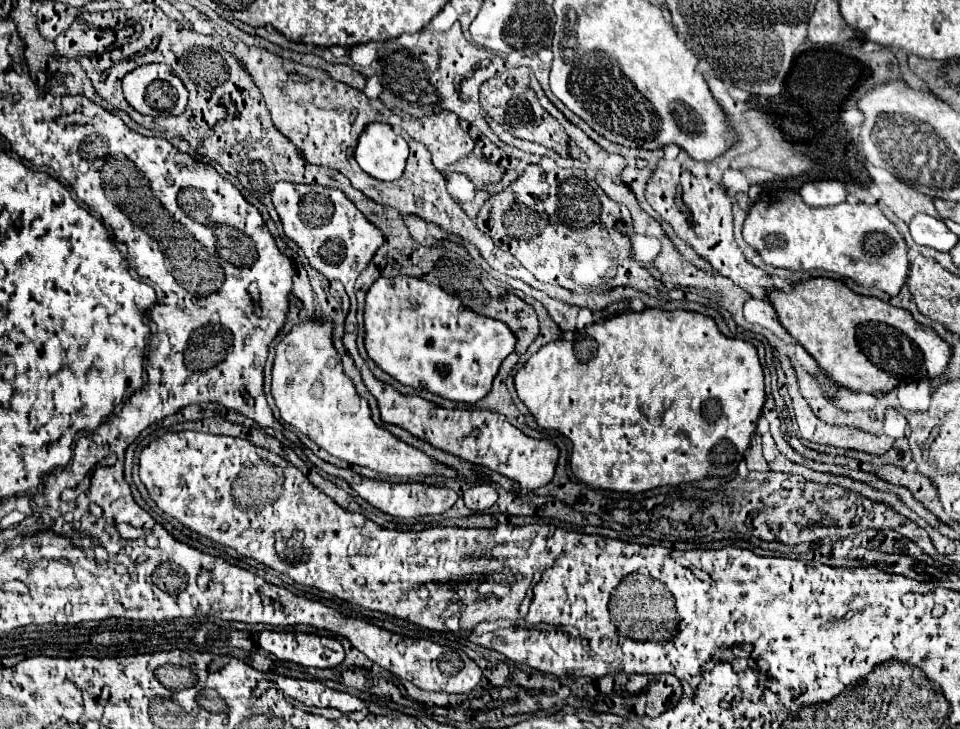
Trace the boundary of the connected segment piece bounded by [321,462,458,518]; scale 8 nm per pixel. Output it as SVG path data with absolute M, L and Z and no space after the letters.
M327 462L321 464L321 470L343 478L371 506L379 508L385 514L397 516L397 518L417 518L417 516L425 516L425 514L441 514L445 510L449 510L458 499L458 495L454 490L445 490L445 488L437 488L437 486L427 486L427 484L419 484L419 482L393 484L393 482L385 482L385 480L373 480L373 478L359 476L351 468L339 468L339 466L333 466L333 464L327 464Z

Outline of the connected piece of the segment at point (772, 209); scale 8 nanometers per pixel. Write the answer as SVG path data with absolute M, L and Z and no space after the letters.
M787 192L785 198L773 204L765 204L765 198L751 204L747 218L743 222L743 238L745 242L759 252L765 264L789 268L789 270L825 270L835 272L841 278L851 278L861 286L877 286L879 290L887 292L889 296L899 294L901 286L909 274L909 260L907 260L907 244L899 234L897 226L877 208L869 204L849 204L843 202L839 206L829 208L811 208L807 206L797 192Z

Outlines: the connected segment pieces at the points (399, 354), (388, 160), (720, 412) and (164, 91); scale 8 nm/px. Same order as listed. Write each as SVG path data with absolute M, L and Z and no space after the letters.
M377 278L365 298L365 350L369 358L401 384L417 388L425 382L429 392L455 402L475 404L487 396L501 362L515 350L515 342L517 338L507 324L463 308L461 300L421 278Z
M371 122L363 128L355 150L357 164L377 180L397 180L405 170L407 140L389 124Z
M645 308L643 312L623 312L611 318L603 318L583 330L577 330L573 340L559 338L555 342L539 348L515 374L515 388L519 398L525 402L529 412L535 416L537 424L547 430L557 430L573 442L571 454L571 472L585 484L601 490L615 492L645 492L657 486L677 486L681 482L701 480L705 476L729 476L735 472L737 464L743 458L743 452L749 448L751 434L757 428L757 418L765 404L765 386L763 386L763 368L757 358L757 348L745 340L725 338L715 320L705 314L687 312L687 310L657 310Z
M143 64L137 66L133 72L125 74L123 78L123 94L127 102L141 114L147 116L177 116L187 106L187 90L183 82L177 78L177 74L167 64Z

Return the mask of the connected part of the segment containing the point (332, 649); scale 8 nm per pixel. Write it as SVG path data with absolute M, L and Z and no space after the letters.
M267 630L259 634L259 644L279 660L289 660L301 666L335 668L345 658L343 646L331 636Z

